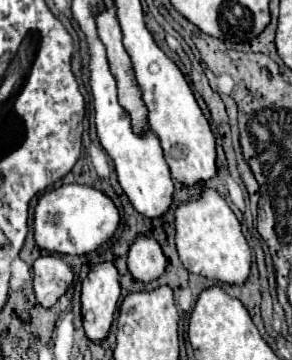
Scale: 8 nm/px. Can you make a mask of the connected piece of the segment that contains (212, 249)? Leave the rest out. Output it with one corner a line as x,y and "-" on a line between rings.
201,189
197,199
177,205
175,209
175,245
183,267
191,273
241,285
249,277
251,249
241,233
241,223
215,189

